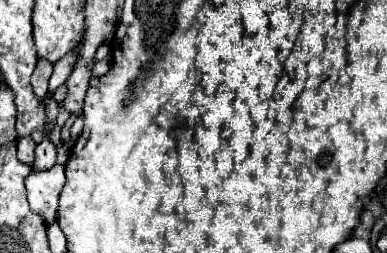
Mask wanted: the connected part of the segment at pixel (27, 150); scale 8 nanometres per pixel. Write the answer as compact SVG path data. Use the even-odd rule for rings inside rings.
M32 137L18 139L18 157L20 157L20 161L24 161L28 165L34 165L34 149L36 149L36 143L32 141Z

